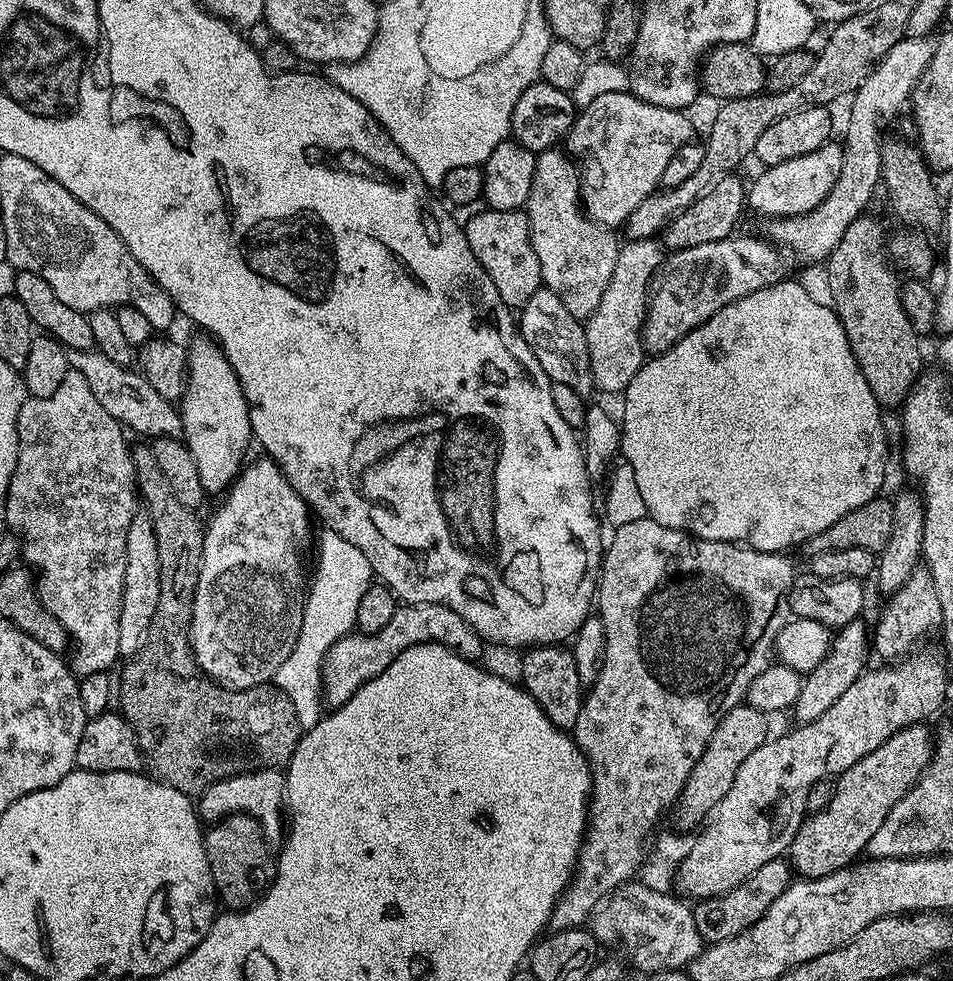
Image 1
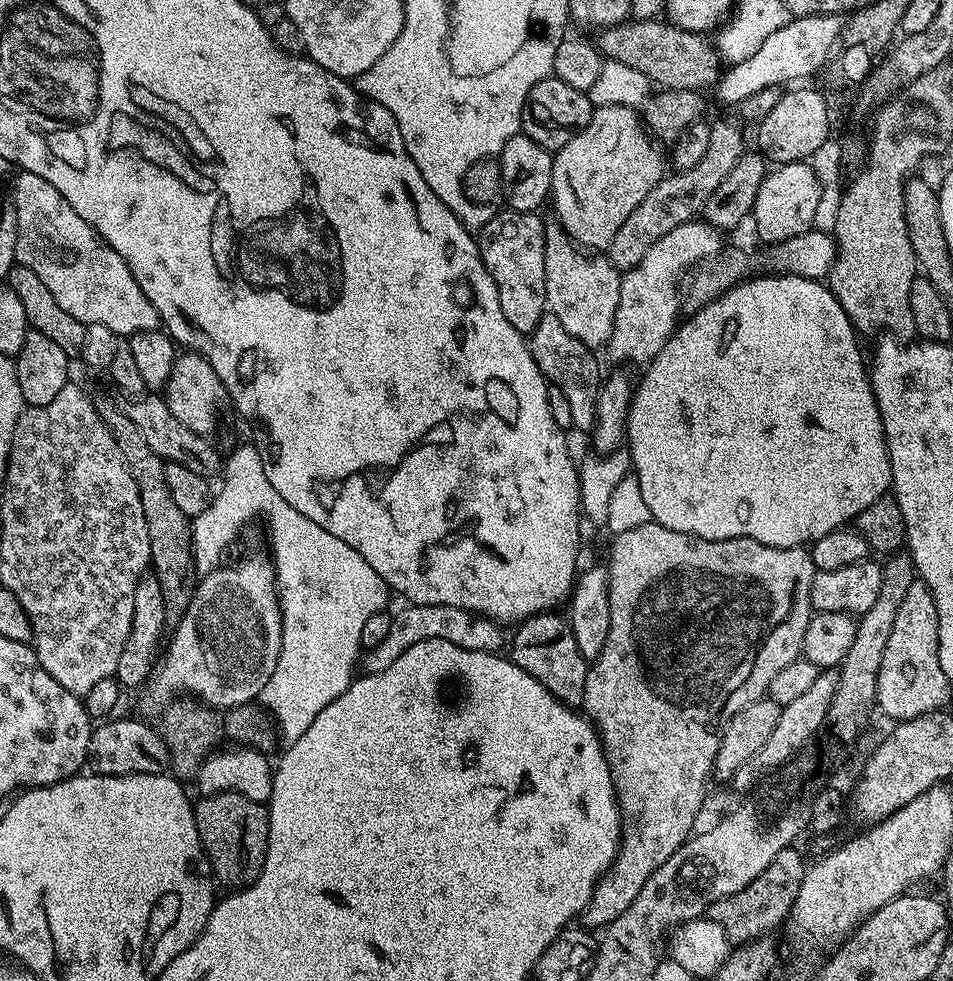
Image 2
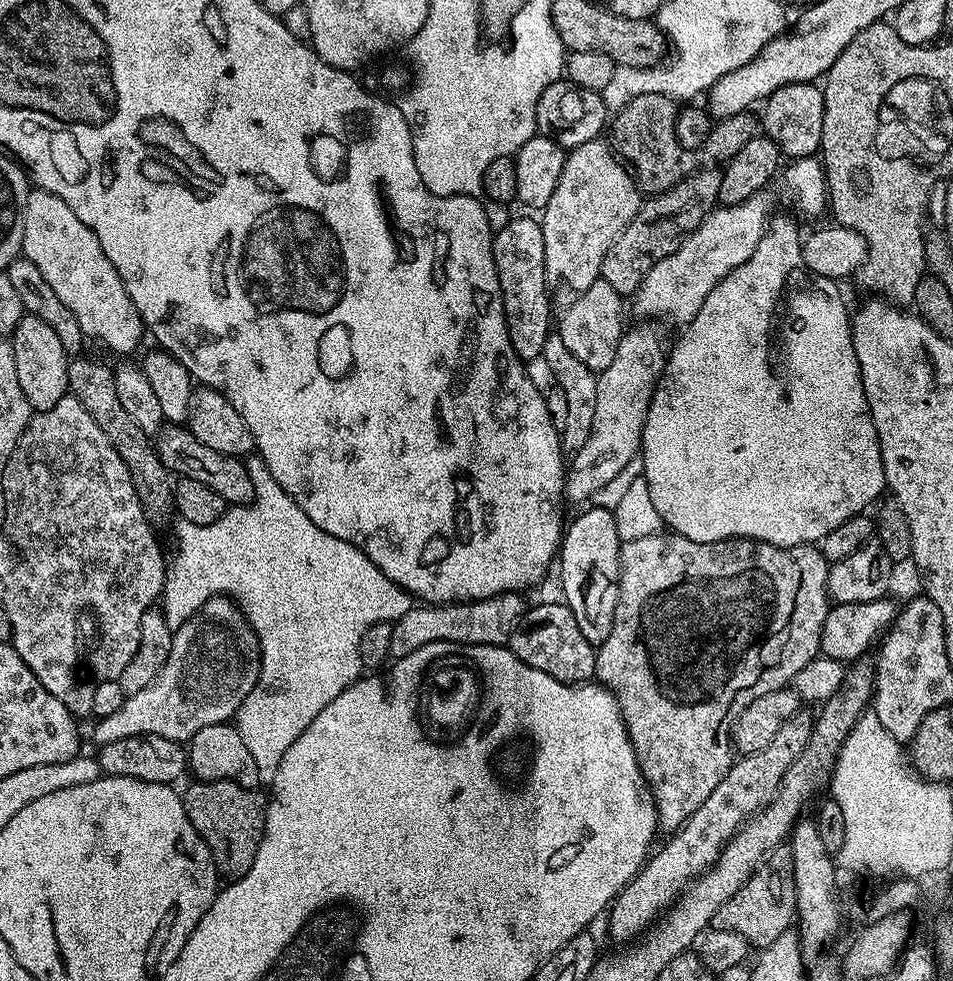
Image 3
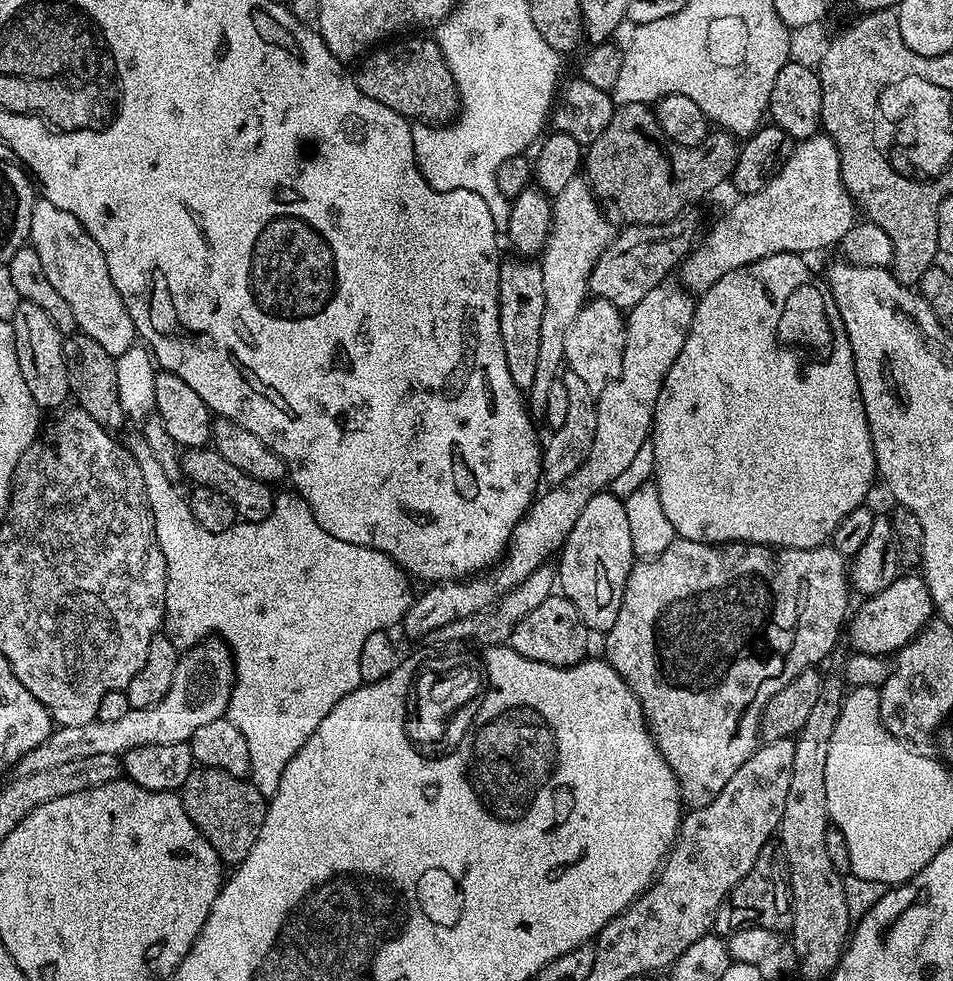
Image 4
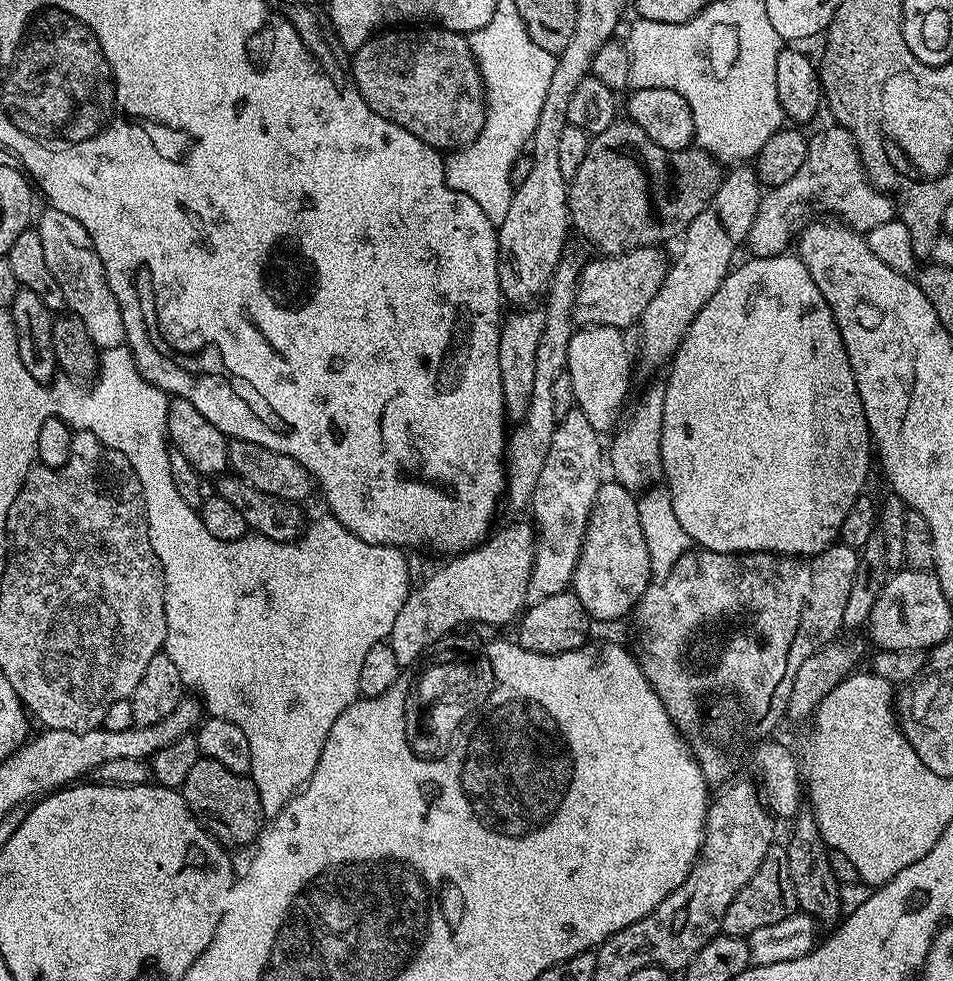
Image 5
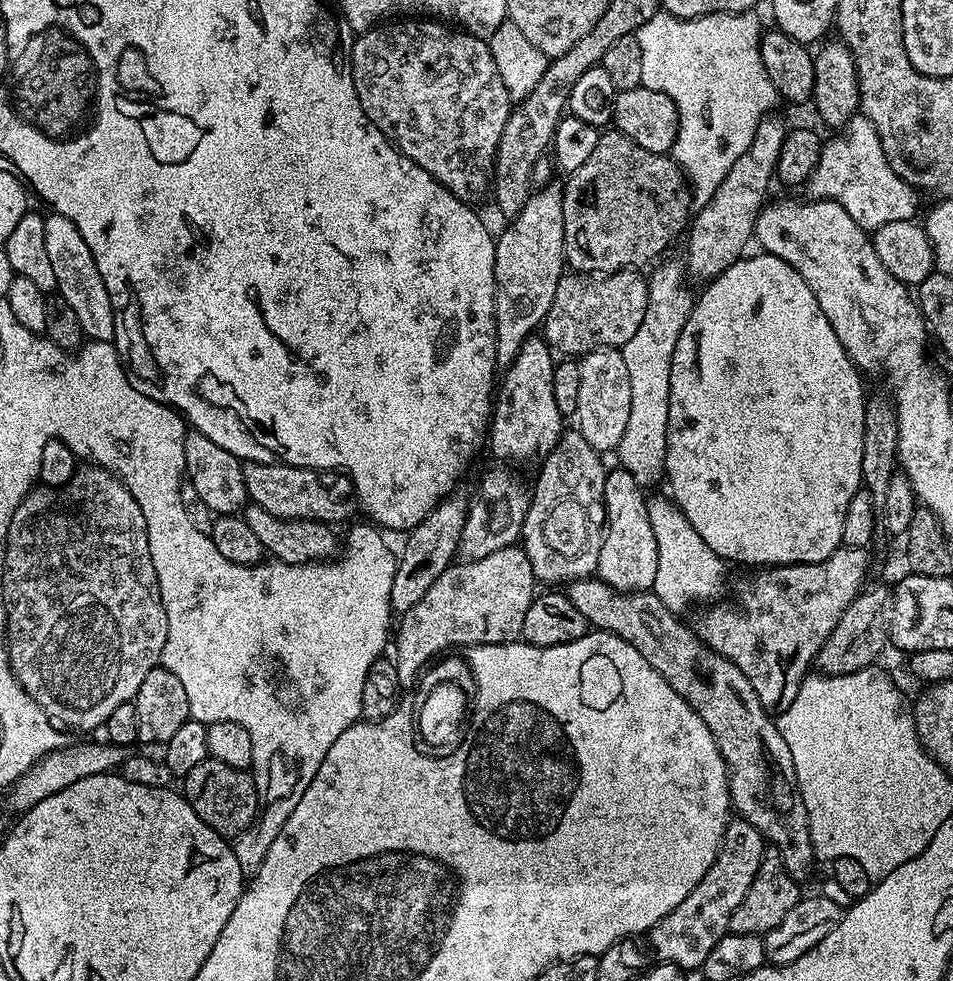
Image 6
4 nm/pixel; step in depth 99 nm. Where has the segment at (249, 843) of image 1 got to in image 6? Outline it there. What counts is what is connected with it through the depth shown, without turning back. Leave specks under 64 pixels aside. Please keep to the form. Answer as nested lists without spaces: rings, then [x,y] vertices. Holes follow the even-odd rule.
[[[211,758],[198,762],[190,774],[182,778],[182,795],[190,802],[194,814],[206,822],[222,837],[235,838],[255,822],[260,811],[260,795],[256,792],[256,783],[243,768],[226,766],[226,762],[218,762]]]

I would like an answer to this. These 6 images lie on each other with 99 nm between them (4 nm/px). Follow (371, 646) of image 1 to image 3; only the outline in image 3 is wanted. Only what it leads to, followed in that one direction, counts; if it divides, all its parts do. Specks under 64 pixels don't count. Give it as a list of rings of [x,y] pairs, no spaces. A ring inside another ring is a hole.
[[[503,592],[485,600],[453,602],[451,604],[421,603],[402,618],[392,624],[390,634],[390,657],[392,660],[406,658],[414,650],[430,642],[454,642],[470,646],[504,646],[508,639],[518,630],[524,613],[528,611],[529,601],[523,600],[520,592]]]

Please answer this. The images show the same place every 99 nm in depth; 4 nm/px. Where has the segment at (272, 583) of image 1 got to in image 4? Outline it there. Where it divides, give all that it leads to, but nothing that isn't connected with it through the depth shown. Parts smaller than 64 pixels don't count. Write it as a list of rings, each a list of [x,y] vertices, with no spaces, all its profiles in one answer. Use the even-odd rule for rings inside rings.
[[[205,638],[199,644],[195,644],[193,648],[185,648],[180,652],[180,661],[178,666],[174,666],[174,678],[170,682],[170,690],[166,690],[166,694],[158,701],[154,702],[154,706],[149,708],[129,708],[124,717],[118,718],[115,722],[102,722],[94,719],[88,725],[84,726],[66,726],[57,727],[46,738],[46,742],[42,742],[40,746],[34,746],[34,750],[30,750],[30,754],[26,754],[19,760],[14,769],[16,776],[25,776],[26,774],[34,774],[38,770],[50,770],[53,766],[62,766],[62,762],[71,762],[74,758],[87,758],[94,754],[114,754],[123,757],[124,753],[134,750],[134,746],[174,746],[175,744],[186,744],[191,741],[194,730],[198,730],[201,726],[207,726],[208,723],[221,719],[227,713],[228,702],[232,697],[232,687],[236,684],[236,661],[232,659],[232,650],[219,638]]]

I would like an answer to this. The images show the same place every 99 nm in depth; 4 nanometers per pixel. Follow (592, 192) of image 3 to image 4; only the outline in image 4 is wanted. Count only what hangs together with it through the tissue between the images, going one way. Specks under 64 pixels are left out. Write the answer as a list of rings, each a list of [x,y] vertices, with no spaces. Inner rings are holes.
[[[578,175],[552,200],[552,232],[544,244],[542,259],[542,287],[546,293],[546,310],[542,314],[542,327],[538,345],[538,367],[534,382],[526,392],[526,403],[533,413],[542,414],[546,410],[546,400],[550,386],[561,375],[566,361],[566,334],[578,318],[589,299],[588,283],[590,274],[602,258],[606,246],[610,246],[614,227],[604,217],[605,209],[592,194],[592,187],[583,175]]]

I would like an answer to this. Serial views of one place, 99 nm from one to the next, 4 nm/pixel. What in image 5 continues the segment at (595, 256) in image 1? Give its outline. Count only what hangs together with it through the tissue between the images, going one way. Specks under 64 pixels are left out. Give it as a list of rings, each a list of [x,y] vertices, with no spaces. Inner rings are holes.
[[[593,324],[573,331],[570,338],[566,374],[572,379],[574,404],[586,414],[590,426],[601,434],[611,433],[617,427],[628,387],[632,384],[632,360],[628,357],[624,336],[625,333],[614,326]]]

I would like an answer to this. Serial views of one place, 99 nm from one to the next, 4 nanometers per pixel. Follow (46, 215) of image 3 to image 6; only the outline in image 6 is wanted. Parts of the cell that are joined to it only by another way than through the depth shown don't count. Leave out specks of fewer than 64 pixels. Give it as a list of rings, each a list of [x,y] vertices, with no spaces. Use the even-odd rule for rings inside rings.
[[[55,214],[47,217],[46,255],[50,257],[50,266],[54,269],[55,291],[62,298],[66,298],[66,302],[70,302],[70,307],[74,309],[74,314],[78,314],[78,322],[85,337],[89,341],[111,341],[116,331],[110,294],[106,294],[106,282],[102,282],[102,274],[98,274],[96,259],[94,254],[90,254],[90,246],[86,246],[86,238],[78,234],[78,226],[74,226],[70,218]]]

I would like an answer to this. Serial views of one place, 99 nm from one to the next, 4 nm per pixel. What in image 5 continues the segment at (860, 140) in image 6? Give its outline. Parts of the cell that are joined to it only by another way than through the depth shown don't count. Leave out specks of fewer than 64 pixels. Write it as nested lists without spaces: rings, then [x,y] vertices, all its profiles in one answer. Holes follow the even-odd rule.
[[[831,127],[808,136],[806,162],[802,162],[798,174],[794,174],[790,182],[767,189],[761,195],[746,239],[746,248],[752,251],[749,253],[753,257],[787,253],[804,225],[813,219],[815,208],[820,211],[817,213],[827,214],[861,234],[894,219],[894,201],[868,181],[854,138],[844,128]]]

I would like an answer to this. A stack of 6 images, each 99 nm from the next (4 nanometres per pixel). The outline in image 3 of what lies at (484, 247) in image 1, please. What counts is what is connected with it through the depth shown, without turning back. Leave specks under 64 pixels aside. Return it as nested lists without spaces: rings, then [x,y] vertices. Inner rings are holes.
[[[513,215],[492,237],[492,253],[494,266],[500,283],[502,306],[506,318],[506,330],[510,334],[510,346],[514,346],[514,354],[518,354],[521,362],[539,361],[544,355],[546,338],[554,328],[554,300],[550,295],[550,285],[546,274],[546,242],[542,242],[542,230],[539,219],[531,220],[528,216]]]

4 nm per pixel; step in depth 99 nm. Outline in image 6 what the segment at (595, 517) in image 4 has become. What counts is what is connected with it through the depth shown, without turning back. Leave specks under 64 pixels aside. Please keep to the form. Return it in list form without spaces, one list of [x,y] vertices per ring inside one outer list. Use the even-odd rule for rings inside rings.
[[[616,466],[608,472],[604,487],[604,541],[598,554],[598,566],[595,575],[605,580],[610,587],[618,592],[642,592],[651,589],[654,574],[658,574],[658,542],[654,542],[654,529],[650,526],[648,500],[644,496],[645,489],[634,482],[626,469]]]

